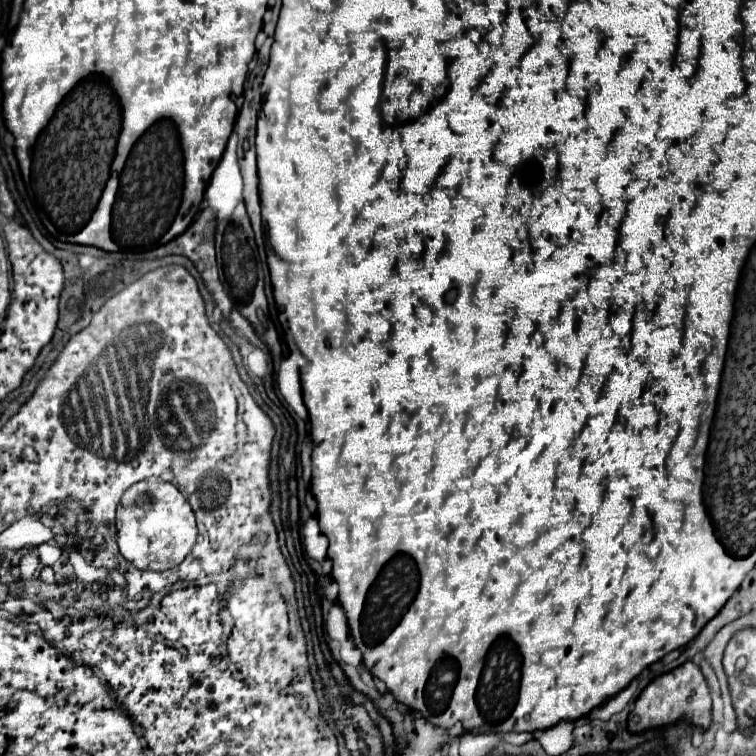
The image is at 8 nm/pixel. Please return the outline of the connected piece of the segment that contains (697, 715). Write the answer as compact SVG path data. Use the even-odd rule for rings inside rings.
M686 661L684 665L672 669L670 673L658 675L654 681L650 681L644 687L644 691L634 703L634 709L628 715L628 729L632 733L640 733L650 727L674 723L676 719L682 719L682 717L706 729L710 725L710 709L712 709L712 701L710 701L708 685L702 671L694 661ZM658 711L664 711L664 713L658 713Z

